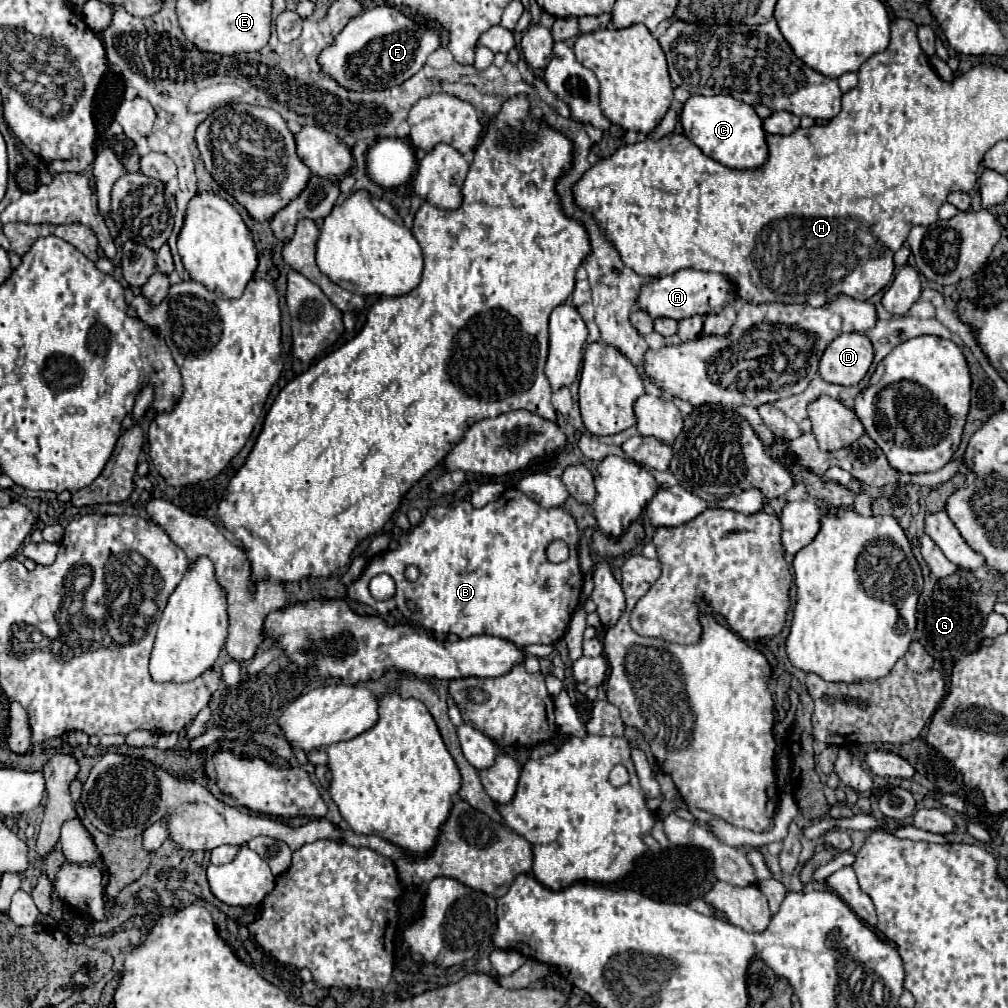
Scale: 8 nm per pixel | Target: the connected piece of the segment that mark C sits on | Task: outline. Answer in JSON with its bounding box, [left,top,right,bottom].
[680,96,768,170]

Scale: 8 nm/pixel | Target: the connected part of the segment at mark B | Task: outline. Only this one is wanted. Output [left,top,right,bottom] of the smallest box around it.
[348,488,584,646]

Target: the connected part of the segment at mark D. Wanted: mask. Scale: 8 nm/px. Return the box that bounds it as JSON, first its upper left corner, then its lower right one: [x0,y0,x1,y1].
[818,334,874,386]

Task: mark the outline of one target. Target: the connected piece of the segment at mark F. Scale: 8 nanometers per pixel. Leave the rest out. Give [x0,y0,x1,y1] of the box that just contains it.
[320,6,442,90]

